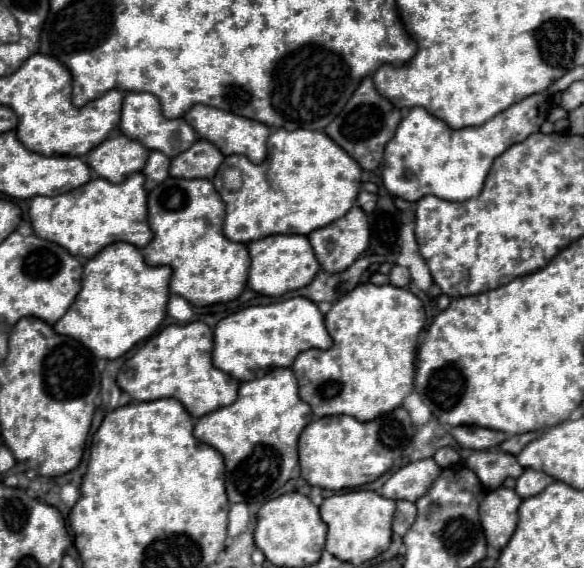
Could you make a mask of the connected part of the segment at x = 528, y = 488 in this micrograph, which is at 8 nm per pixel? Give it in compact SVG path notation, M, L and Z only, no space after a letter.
M524 469L524 473L516 479L516 493L526 499L526 497L534 497L538 493L542 493L542 489L546 489L546 485L550 485L554 479L542 471L534 471L534 469Z

